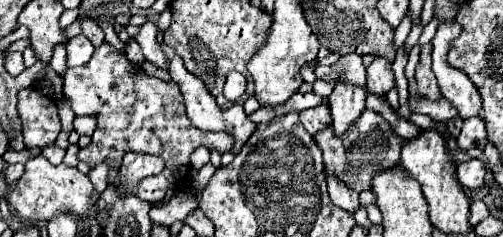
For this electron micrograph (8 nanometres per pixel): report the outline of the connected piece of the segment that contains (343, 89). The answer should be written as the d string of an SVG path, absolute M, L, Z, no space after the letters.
M336 82L334 92L330 94L330 112L334 120L334 134L342 134L348 130L348 126L358 120L360 112L364 110L364 100L366 100L366 88L356 86L352 82Z

